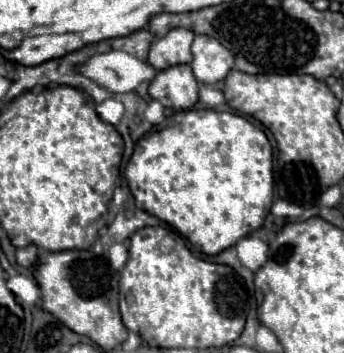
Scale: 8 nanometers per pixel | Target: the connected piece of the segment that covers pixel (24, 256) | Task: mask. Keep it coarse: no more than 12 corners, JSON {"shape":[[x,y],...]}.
{"shape":[[28,245],[16,251],[18,265],[36,265],[38,247]]}

